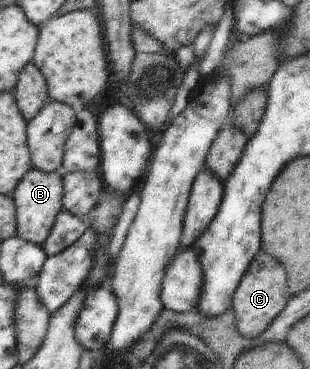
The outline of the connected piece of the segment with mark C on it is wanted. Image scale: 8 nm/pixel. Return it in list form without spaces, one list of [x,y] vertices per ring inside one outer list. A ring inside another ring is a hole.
[[[260,249],[241,278],[232,299],[235,325],[239,335],[247,343],[257,339],[285,309],[291,297],[291,292],[287,289],[285,267],[275,257]]]

